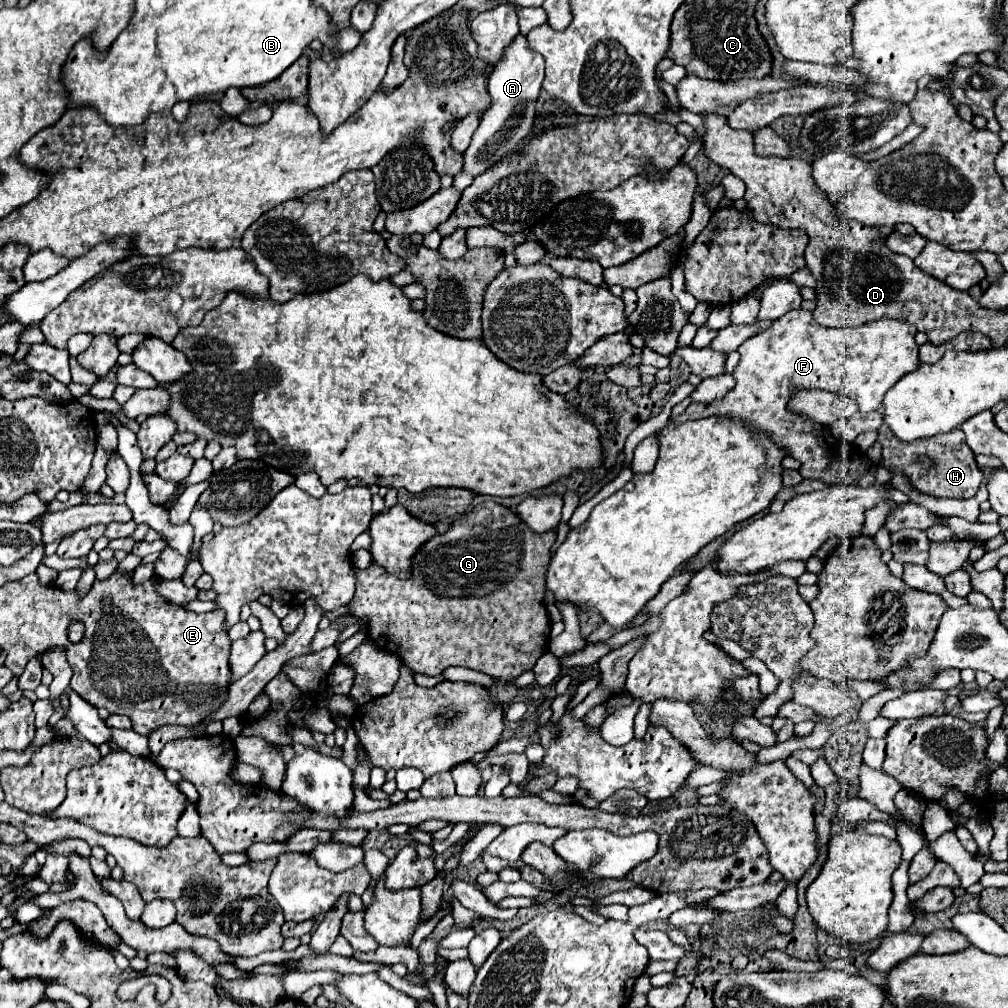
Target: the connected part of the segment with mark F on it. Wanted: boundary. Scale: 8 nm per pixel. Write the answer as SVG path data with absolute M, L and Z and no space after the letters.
M792 310L772 322L770 328L764 332L748 338L746 342L740 344L738 354L740 354L740 364L734 370L734 380L736 386L728 396L722 400L716 400L712 404L690 404L686 408L684 416L672 418L674 422L686 422L686 420L696 420L696 418L708 418L708 416L726 416L726 418L738 418L744 422L744 426L752 432L764 432L776 446L782 450L788 450L788 454L796 460L800 460L800 474L802 478L816 478L826 484L856 484L858 476L864 472L860 464L860 454L858 450L852 450L850 446L832 446L834 438L826 436L826 428L804 418L796 416L786 410L786 404L790 396L794 394L796 388L820 388L828 392L836 392L842 396L848 396L856 400L862 412L872 412L878 410L882 404L884 394L888 388L892 388L904 374L912 372L914 368L920 366L918 360L918 344L914 342L916 328L912 324L892 320L892 318L882 318L876 322L868 322L856 328L824 328L816 324L812 318L812 312L808 310Z

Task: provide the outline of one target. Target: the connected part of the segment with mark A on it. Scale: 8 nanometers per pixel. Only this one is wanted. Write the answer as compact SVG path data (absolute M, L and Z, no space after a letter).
M518 34L516 40L512 40L512 44L508 46L508 52L504 52L504 60L500 60L500 64L496 64L490 74L488 90L492 96L492 106L482 114L480 126L474 132L468 150L464 152L464 172L454 178L454 186L460 192L472 184L474 176L486 172L492 164L502 160L504 154L516 152L518 144L530 136L542 80L544 58L528 48L528 40L524 34Z

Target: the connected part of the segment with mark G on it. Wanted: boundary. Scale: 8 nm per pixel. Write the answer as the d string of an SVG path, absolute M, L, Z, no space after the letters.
M482 502L472 512L452 522L444 534L432 536L412 558L412 576L398 580L378 564L354 570L356 594L348 604L350 614L366 618L368 638L384 652L394 652L414 672L438 676L448 666L464 666L496 676L500 682L490 688L494 702L510 704L518 688L510 684L516 676L532 670L544 654L550 626L544 608L544 574L550 562L550 548L556 542L556 530L536 534L498 502Z

